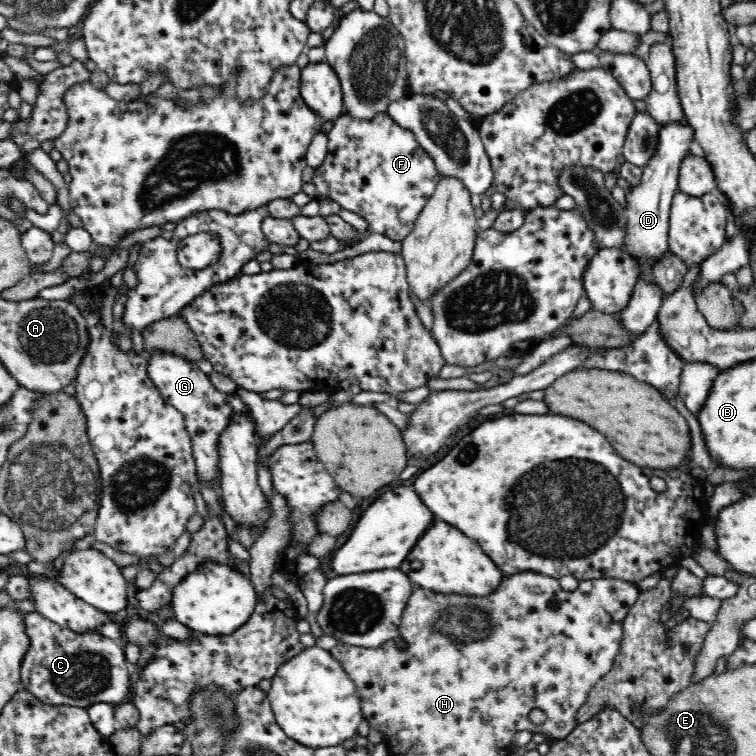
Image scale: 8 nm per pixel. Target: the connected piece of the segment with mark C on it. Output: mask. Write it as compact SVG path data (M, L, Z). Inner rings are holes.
M36 611L24 614L24 626L30 638L30 649L21 665L21 688L34 694L41 702L55 706L88 709L97 703L110 703L116 706L129 701L133 694L133 668L125 659L122 644L113 642L97 632L74 633L70 628L60 627Z

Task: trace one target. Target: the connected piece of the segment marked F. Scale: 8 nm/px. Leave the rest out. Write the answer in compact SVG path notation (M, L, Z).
M387 112L372 120L356 120L344 113L333 120L327 137L328 155L322 166L314 170L313 184L318 197L334 200L341 209L364 217L368 221L368 230L402 242L415 228L420 212L441 180L430 154L420 147L413 132L396 124Z

